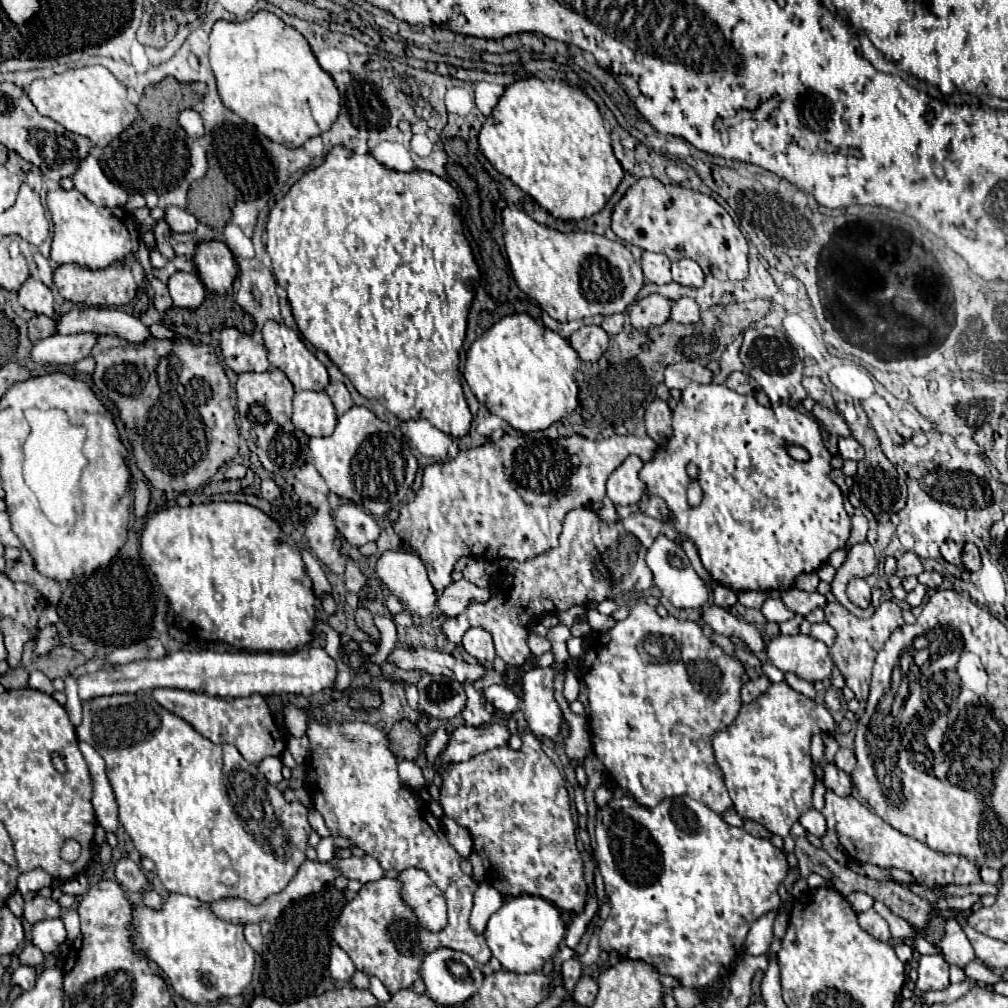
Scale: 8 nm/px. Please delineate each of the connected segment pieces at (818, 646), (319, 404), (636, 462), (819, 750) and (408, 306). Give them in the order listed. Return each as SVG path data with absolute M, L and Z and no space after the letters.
M777 636L767 646L769 660L781 672L793 672L807 682L825 680L833 670L827 646L811 636Z
M297 392L293 398L293 424L307 436L331 436L337 414L325 392Z
M629 456L607 480L607 496L615 506L635 506L643 498L645 484L639 480L643 462L637 456Z
M813 736L811 738L811 756L813 756L813 762L815 762L815 768L817 768L817 774L821 778L821 766L823 766L823 740L821 736Z
M335 146L327 154L321 166L305 172L291 186L285 198L271 208L269 222L267 222L267 254L271 258L273 274L277 284L283 286L287 292L291 312L295 316L295 322L303 338L309 340L317 350L327 352L333 364L353 382L353 386L361 396L371 400L381 400L383 408L395 414L399 420L425 418L435 428L439 428L449 436L465 436L471 426L471 412L459 382L459 352L462 350L466 336L467 314L469 314L471 302L475 298L475 292L482 285L479 266L463 234L463 224L459 218L460 206L461 198L458 191L447 180L431 172L421 172L421 170L413 170L409 174L395 172L379 164L373 154L351 152L345 156L345 148Z

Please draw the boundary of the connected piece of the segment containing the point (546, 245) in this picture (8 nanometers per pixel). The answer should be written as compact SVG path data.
M519 208L503 210L503 226L505 226L505 252L507 252L507 260L509 260L517 286L529 298L537 300L539 306L557 322L587 318L584 320L584 325L600 326L603 316L627 312L627 308L635 302L639 290L643 288L641 266L635 262L633 254L621 242L613 242L593 232L565 232L563 234L559 230L537 224L529 214L525 214Z

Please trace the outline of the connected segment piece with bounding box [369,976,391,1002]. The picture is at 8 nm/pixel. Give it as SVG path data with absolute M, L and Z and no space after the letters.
M373 976L371 978L371 988L369 988L369 992L379 1000L379 1002L387 1002L387 1000L391 1000L391 994L387 992L387 988Z

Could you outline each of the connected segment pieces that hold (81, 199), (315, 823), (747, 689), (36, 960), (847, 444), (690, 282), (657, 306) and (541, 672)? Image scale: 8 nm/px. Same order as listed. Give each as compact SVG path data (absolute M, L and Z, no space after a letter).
M53 188L47 194L47 208L53 216L53 244L51 244L51 260L59 266L63 264L79 264L85 268L107 268L109 264L123 260L127 254L137 252L137 222L123 208L107 208L95 206L75 188L65 192L61 188Z
M311 808L309 810L309 824L311 824L311 828L321 836L321 838L327 838L327 836L331 836L331 832L329 832L329 828L325 826L325 822L323 822L323 818L319 816L319 812L315 810L315 808Z
M759 676L759 678L755 678L755 680L745 682L743 688L741 688L741 702L743 702L743 704L749 704L749 702L755 700L757 696L761 696L761 694L769 688L769 684L771 684L771 682L769 682L765 676Z
M25 944L25 948L19 952L17 958L19 958L19 964L23 966L39 966L43 962L43 952L33 944Z
M853 436L839 438L839 454L843 456L843 460L863 460L863 448Z
M681 258L681 260L675 260L671 264L671 274L673 274L673 280L681 286L703 286L703 270L699 268L697 262L689 260L689 258Z
M651 294L643 300L637 300L631 310L631 324L635 328L651 328L651 326L659 326L663 322L669 320L671 316L671 300L661 296L661 294Z
M557 662L547 668L533 668L523 676L525 720L539 738L555 740L563 730L563 716L553 698L553 680L563 671Z

